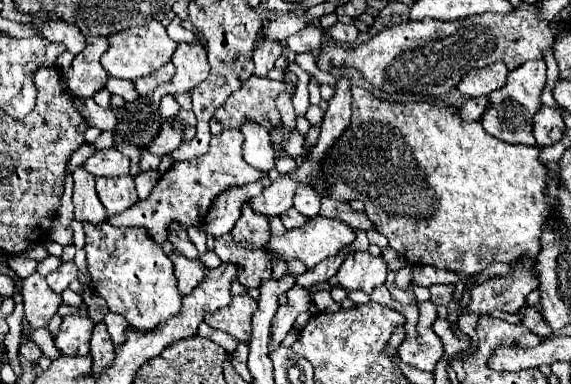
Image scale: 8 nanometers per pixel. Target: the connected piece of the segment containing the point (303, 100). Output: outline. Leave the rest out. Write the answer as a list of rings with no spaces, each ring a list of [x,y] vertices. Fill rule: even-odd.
[[[287,62],[287,71],[292,71],[298,77],[297,92],[293,96],[293,106],[295,106],[295,112],[297,114],[305,114],[307,108],[309,108],[309,92],[308,84],[310,79],[310,73],[303,72],[303,70],[294,62]]]

